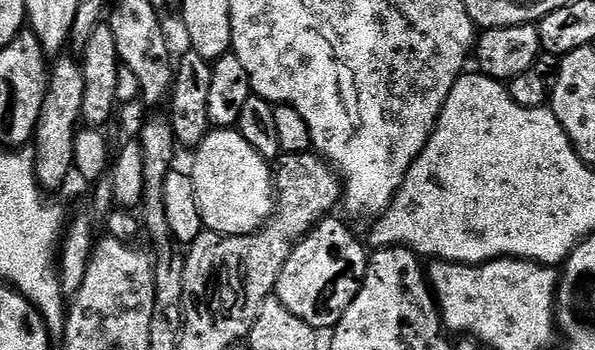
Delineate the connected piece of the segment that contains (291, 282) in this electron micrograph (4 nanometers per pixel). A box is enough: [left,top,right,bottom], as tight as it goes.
[275,215,370,331]

